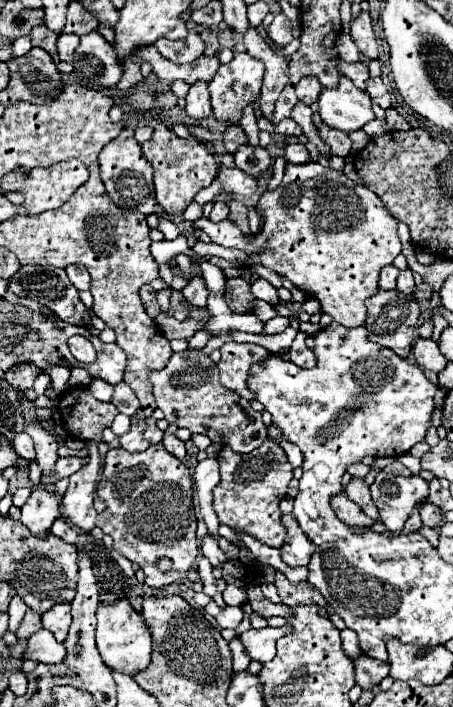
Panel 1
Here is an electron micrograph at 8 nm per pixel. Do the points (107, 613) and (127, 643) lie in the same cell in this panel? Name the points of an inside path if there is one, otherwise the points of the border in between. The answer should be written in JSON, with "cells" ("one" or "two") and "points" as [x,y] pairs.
{"cells":"one","points":[[117,627]]}

